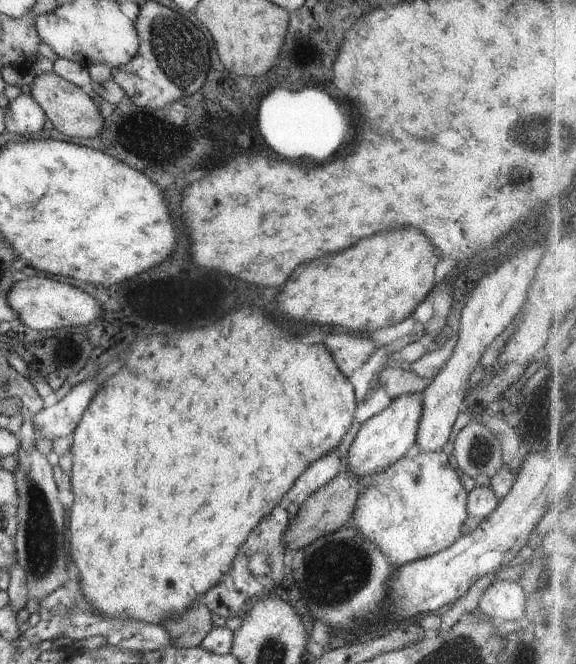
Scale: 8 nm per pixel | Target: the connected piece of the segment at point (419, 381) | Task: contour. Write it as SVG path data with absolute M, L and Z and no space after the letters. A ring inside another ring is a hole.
M390 365L382 371L379 386L388 390L389 396L397 398L420 395L432 381L433 378L420 378L412 370L402 370L399 365Z

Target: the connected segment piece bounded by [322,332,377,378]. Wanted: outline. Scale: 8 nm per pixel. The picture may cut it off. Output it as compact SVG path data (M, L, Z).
M336 332L336 334L328 334L328 336L324 336L322 340L324 340L324 344L328 346L328 350L332 352L332 356L334 356L334 360L337 362L338 368L348 377L352 376L366 360L368 360L369 356L372 356L374 352L377 350L376 342L372 337L366 337L371 334L365 334L362 336L356 335L353 332L350 334L346 334L346 332Z

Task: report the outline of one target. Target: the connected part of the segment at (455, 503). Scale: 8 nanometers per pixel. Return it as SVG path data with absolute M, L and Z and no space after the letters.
M412 451L369 479L367 487L357 494L349 525L375 544L392 566L435 555L463 535L464 521L469 517L467 492L444 451Z

